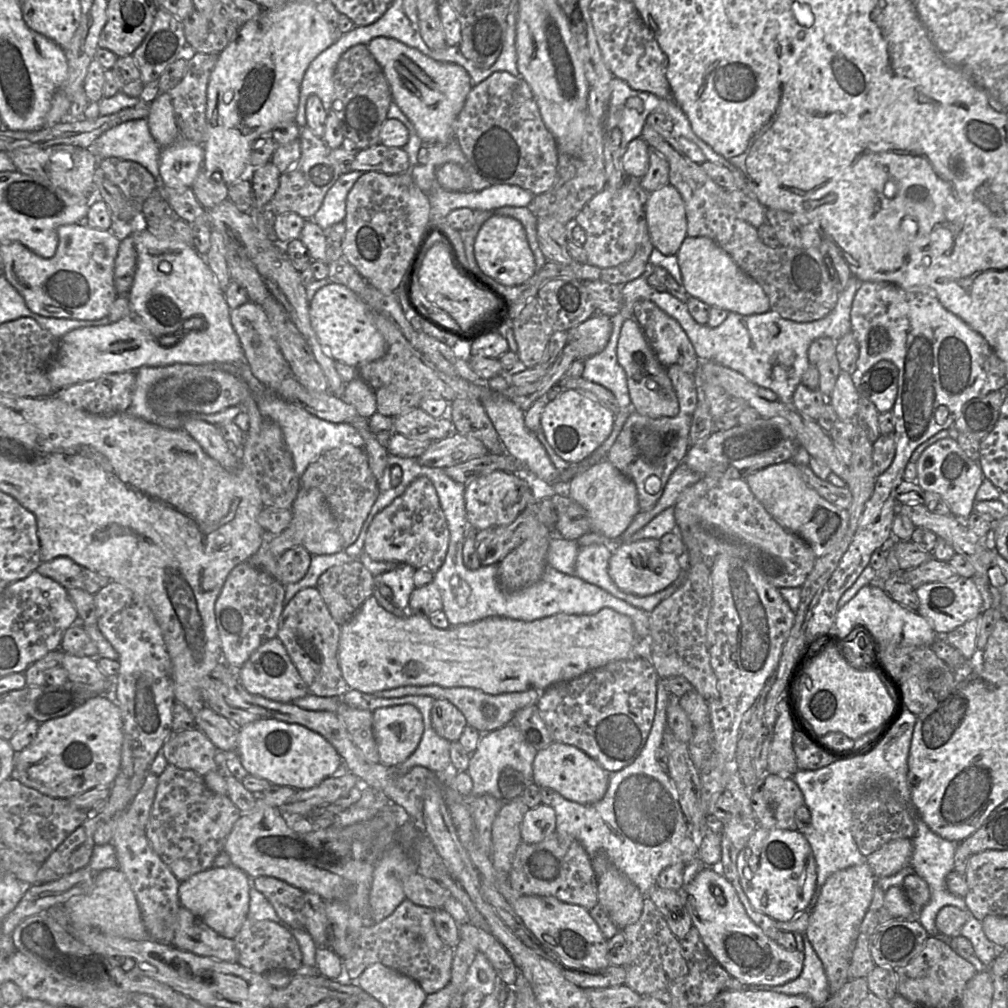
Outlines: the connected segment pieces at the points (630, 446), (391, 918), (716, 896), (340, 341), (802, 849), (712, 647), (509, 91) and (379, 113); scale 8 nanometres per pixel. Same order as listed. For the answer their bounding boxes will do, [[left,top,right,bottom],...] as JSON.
[[607,364,698,512],[342,899,454,994],[682,867,804,986],[309,283,387,367],[737,827,817,921],[699,555,795,819],[454,72,557,195],[331,44,392,150]]

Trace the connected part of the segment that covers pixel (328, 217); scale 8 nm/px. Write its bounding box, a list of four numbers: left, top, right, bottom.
[312,171,366,230]

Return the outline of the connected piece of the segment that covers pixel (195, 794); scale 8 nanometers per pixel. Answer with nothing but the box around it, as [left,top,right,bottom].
[146,764,242,882]

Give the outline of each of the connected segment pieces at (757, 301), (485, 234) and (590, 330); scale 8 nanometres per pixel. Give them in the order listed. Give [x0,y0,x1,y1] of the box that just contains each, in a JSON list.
[[677,236,770,315],[474,215,535,286],[567,312,611,360]]

